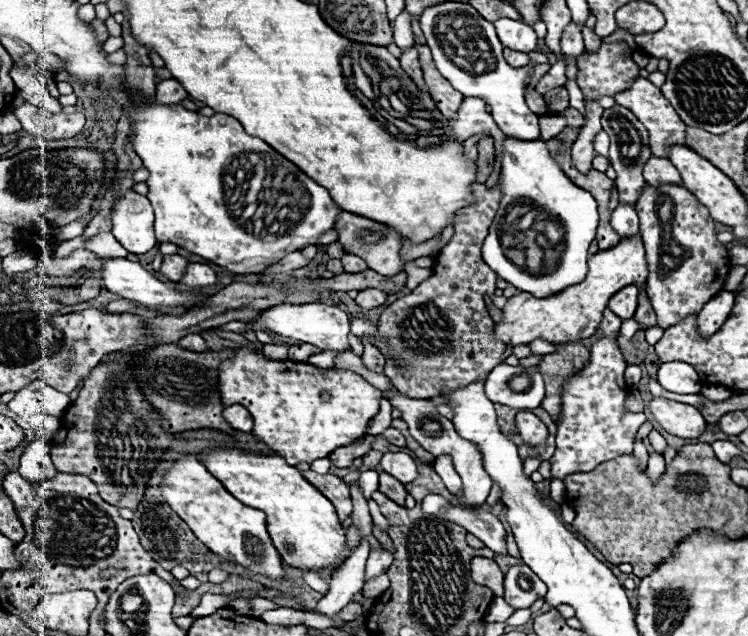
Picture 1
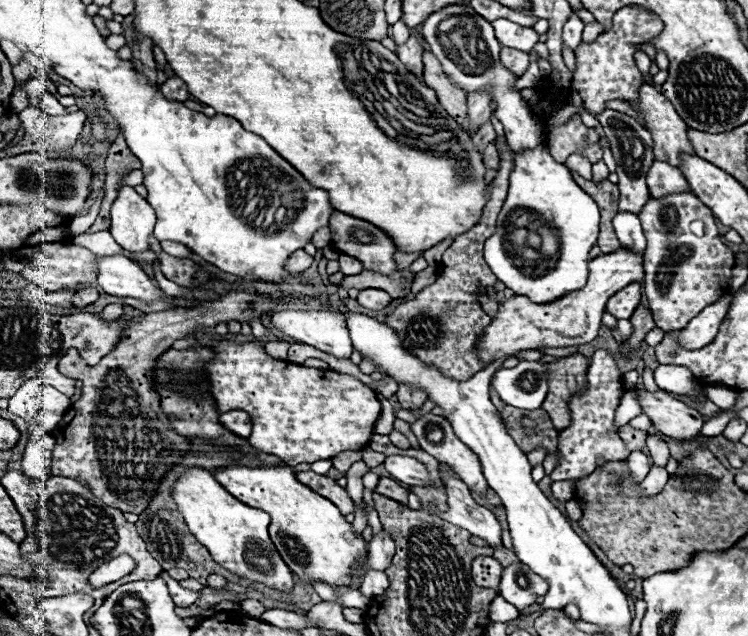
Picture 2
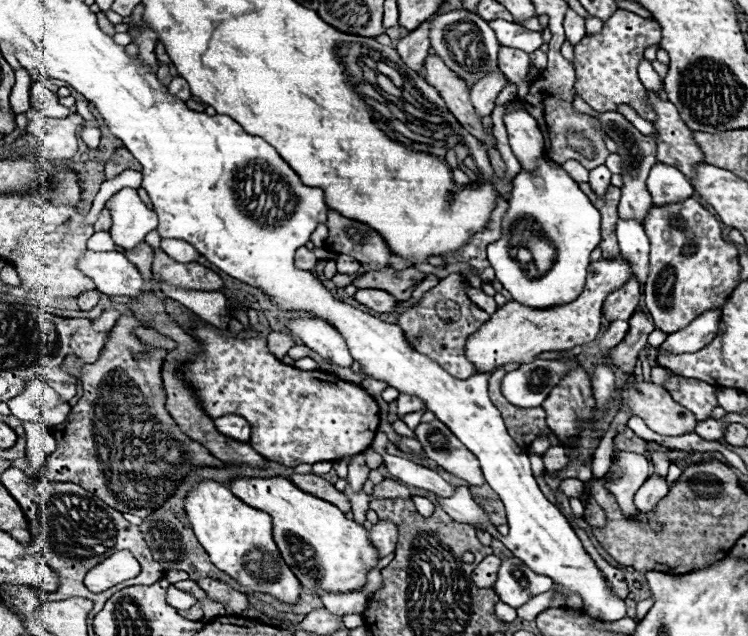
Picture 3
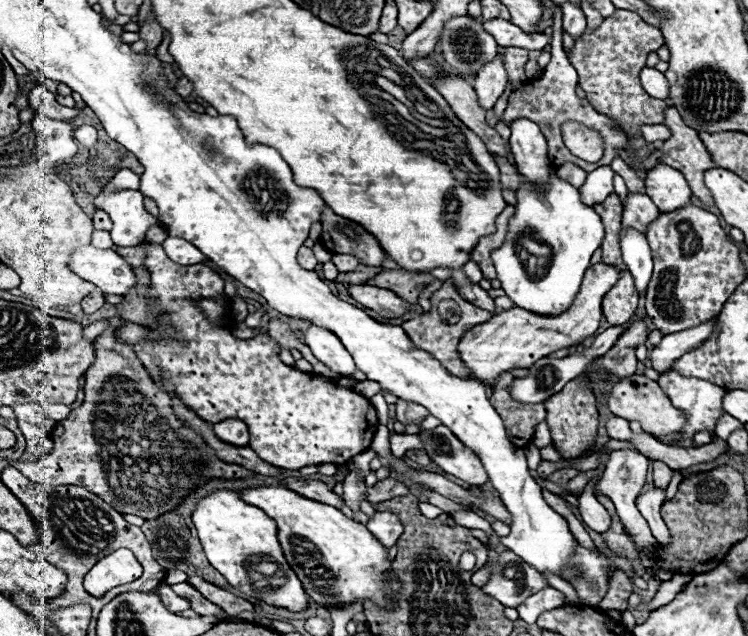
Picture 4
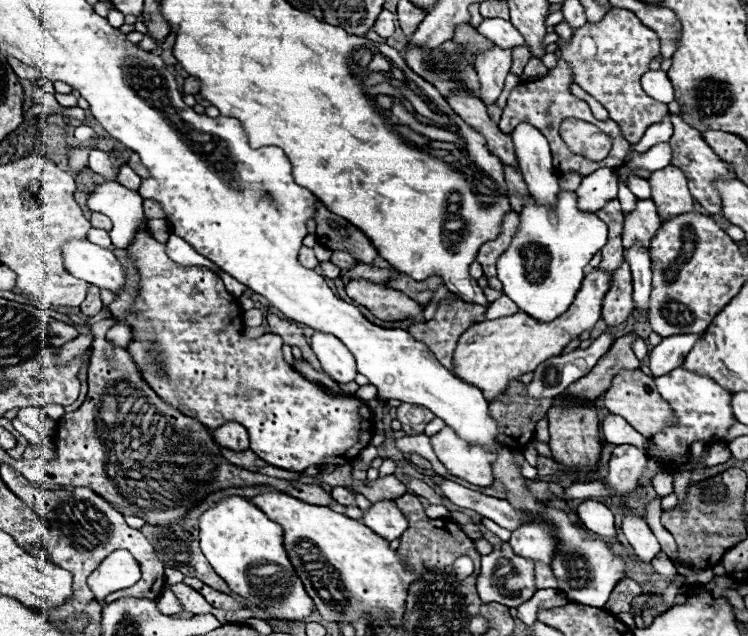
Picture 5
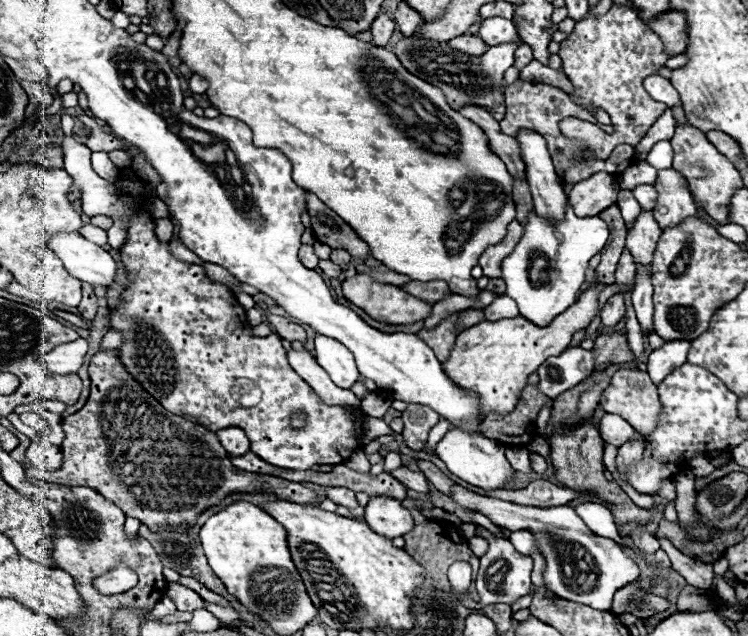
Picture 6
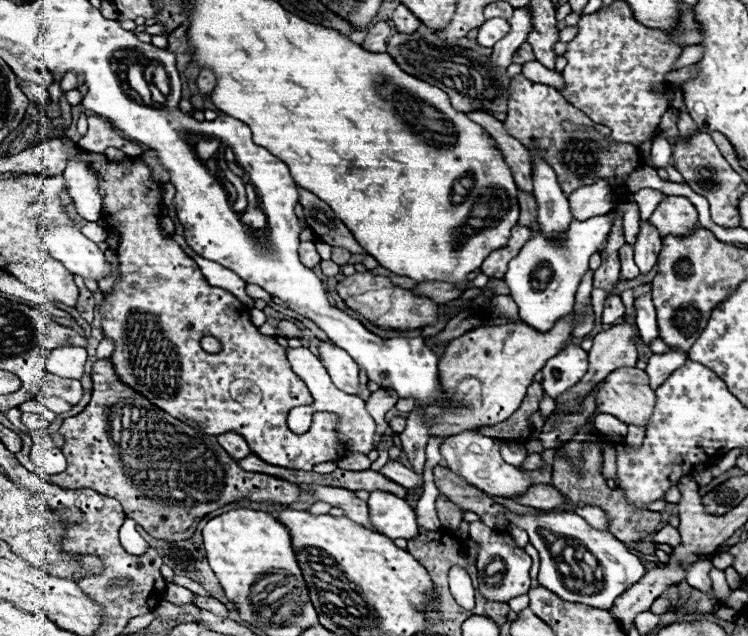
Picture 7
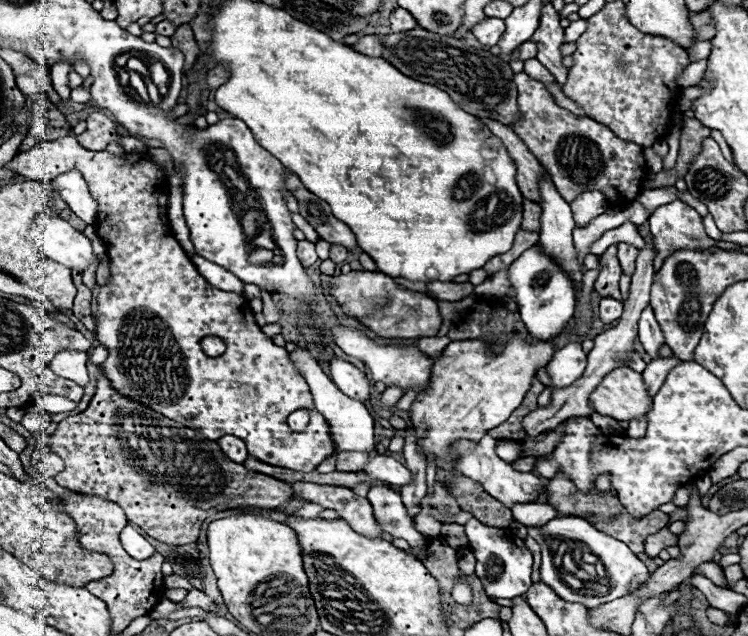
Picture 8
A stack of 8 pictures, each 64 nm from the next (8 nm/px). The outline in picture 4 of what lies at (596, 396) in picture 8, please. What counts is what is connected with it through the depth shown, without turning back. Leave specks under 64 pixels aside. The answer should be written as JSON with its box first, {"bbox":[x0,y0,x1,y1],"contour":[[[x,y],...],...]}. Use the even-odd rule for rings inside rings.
{"bbox":[608,374,686,436],"contour":[[[630,374],[630,376],[622,376],[618,378],[618,382],[614,382],[612,390],[610,390],[610,398],[608,398],[608,408],[614,416],[626,418],[626,420],[638,420],[642,430],[652,434],[652,436],[660,436],[660,434],[674,434],[680,428],[684,428],[686,424],[686,416],[684,412],[680,412],[678,408],[672,406],[672,402],[666,398],[666,394],[662,392],[662,388],[646,378],[644,374]]]}

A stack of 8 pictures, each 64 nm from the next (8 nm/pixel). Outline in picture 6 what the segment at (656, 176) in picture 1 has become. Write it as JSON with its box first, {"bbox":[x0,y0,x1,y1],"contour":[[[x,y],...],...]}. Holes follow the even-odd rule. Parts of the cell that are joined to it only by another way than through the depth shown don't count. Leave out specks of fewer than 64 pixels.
{"bbox":[654,168,696,230],"contour":[[[672,168],[658,172],[658,202],[654,208],[654,218],[662,230],[674,228],[688,216],[696,216],[696,204],[684,184],[686,180],[682,174]]]}

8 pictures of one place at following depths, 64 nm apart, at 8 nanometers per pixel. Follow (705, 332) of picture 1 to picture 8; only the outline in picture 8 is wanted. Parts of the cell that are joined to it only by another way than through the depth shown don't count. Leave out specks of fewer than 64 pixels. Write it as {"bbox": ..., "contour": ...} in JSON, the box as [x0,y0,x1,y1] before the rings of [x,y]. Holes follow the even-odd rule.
{"bbox":[642,358,680,396],"contour":[[[658,358],[658,360],[652,360],[646,366],[646,370],[642,372],[642,376],[644,376],[644,384],[646,384],[650,396],[654,396],[660,390],[660,386],[664,384],[664,378],[668,374],[668,370],[672,366],[676,366],[678,362],[680,362],[678,358]]]}

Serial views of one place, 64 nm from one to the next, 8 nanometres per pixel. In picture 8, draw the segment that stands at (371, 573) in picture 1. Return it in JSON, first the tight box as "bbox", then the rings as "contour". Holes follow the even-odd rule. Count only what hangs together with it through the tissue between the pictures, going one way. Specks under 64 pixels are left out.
{"bbox":[368,486,428,552],"contour":[[[372,486],[368,492],[368,500],[374,508],[374,516],[378,524],[392,536],[392,538],[404,538],[408,540],[412,552],[420,552],[428,538],[422,536],[414,524],[412,518],[406,514],[406,508],[400,500],[400,494],[390,486]]]}

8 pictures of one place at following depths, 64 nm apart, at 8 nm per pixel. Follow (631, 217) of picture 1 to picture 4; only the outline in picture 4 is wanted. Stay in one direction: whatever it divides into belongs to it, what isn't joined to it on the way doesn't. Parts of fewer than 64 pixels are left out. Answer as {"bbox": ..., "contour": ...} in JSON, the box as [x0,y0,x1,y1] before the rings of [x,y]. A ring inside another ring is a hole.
{"bbox":[620,230,652,296],"contour":[[[622,230],[620,246],[622,246],[624,264],[634,276],[636,290],[640,296],[644,296],[648,288],[648,280],[652,276],[652,256],[650,256],[648,240],[644,234],[636,230]]]}

